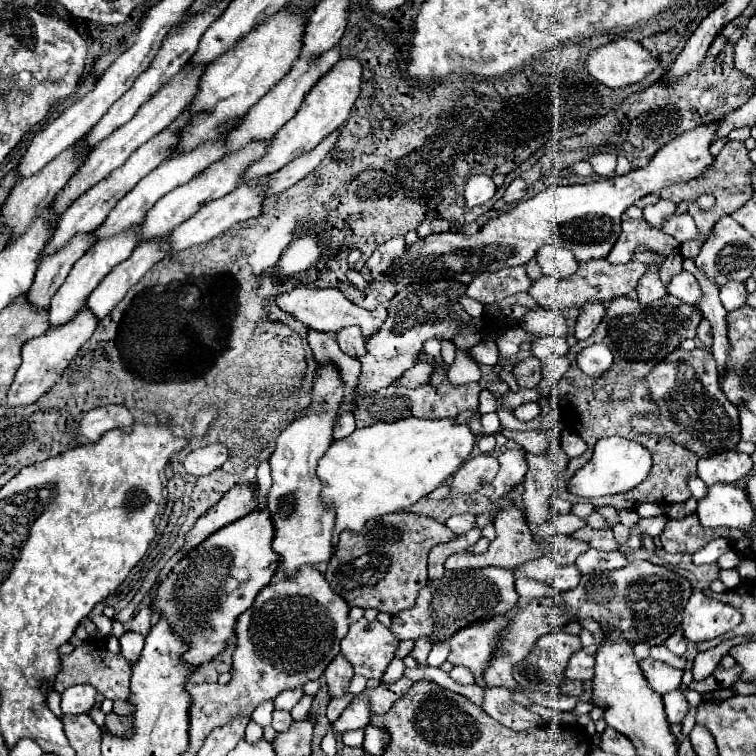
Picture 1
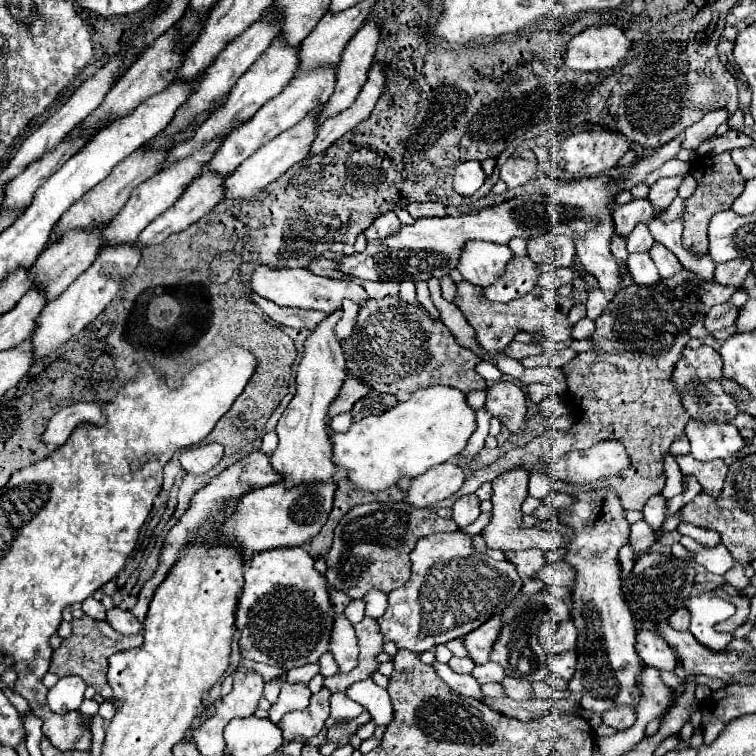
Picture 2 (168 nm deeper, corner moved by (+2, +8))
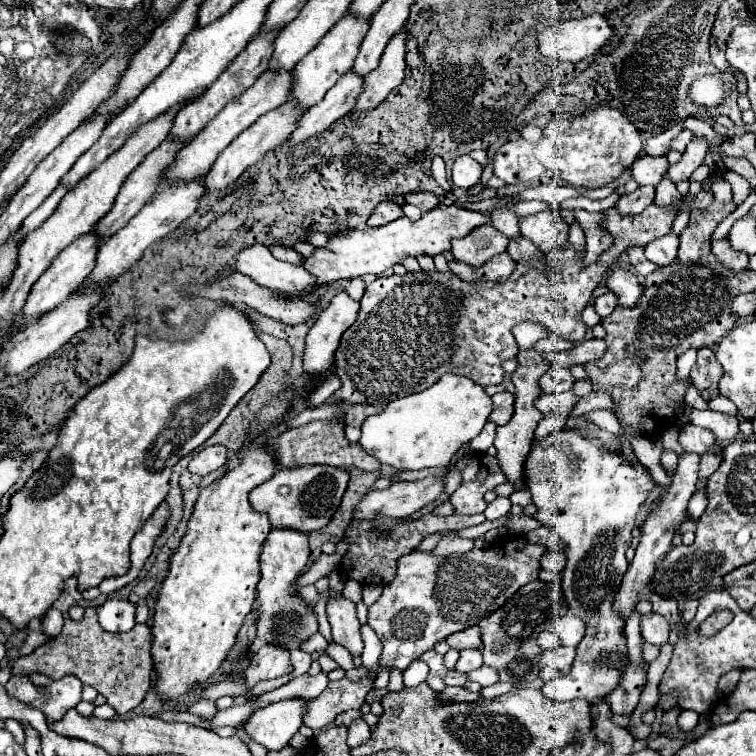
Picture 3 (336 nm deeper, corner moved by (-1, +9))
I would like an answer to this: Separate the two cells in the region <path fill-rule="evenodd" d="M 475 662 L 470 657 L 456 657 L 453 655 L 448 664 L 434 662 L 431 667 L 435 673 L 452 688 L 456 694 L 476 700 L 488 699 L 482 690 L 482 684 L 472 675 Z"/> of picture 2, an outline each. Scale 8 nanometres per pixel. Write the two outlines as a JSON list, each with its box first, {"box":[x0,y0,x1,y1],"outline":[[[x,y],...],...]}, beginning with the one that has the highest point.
[{"box":[448,655,476,674],"outline":[[[453,655],[449,659],[448,666],[450,666],[451,670],[455,673],[472,674],[476,665],[470,657],[456,657]]]},{"box":[431,662,488,700],"outline":[[[434,662],[431,667],[435,673],[452,688],[456,694],[464,697],[476,698],[476,700],[488,699],[488,696],[482,690],[482,684],[477,681],[472,674],[458,674],[451,670],[448,664]]]}]

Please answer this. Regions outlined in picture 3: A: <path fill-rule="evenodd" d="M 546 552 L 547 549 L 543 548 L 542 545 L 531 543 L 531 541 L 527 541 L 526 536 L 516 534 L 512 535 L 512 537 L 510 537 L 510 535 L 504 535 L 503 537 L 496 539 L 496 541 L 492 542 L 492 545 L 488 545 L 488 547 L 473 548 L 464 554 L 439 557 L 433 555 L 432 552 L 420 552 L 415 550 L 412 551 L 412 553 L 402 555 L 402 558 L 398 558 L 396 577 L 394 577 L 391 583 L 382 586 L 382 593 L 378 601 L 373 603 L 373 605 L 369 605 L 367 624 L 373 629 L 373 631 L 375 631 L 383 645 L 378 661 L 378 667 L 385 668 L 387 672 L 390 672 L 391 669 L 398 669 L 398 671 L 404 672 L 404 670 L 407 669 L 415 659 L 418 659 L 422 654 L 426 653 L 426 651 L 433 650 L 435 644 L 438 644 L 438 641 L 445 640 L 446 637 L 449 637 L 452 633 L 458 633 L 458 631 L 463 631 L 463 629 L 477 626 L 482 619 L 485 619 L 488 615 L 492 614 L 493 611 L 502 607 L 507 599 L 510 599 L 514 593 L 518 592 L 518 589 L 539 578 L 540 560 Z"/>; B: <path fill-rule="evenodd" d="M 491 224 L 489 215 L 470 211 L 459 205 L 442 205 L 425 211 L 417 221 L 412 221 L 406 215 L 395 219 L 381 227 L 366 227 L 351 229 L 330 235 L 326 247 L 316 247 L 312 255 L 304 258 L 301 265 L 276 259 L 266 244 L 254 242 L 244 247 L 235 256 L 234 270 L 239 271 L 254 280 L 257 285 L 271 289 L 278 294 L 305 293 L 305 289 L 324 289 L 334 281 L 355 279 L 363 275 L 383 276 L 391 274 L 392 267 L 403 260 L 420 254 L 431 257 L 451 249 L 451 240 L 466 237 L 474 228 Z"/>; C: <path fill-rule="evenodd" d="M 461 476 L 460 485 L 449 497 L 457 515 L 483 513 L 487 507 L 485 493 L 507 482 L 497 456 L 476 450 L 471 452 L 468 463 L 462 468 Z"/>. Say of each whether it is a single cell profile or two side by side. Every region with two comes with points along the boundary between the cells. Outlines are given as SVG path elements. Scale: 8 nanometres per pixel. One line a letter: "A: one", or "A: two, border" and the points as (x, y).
A: one
B: two, border (301, 266), (315, 279), (315, 288)
C: one

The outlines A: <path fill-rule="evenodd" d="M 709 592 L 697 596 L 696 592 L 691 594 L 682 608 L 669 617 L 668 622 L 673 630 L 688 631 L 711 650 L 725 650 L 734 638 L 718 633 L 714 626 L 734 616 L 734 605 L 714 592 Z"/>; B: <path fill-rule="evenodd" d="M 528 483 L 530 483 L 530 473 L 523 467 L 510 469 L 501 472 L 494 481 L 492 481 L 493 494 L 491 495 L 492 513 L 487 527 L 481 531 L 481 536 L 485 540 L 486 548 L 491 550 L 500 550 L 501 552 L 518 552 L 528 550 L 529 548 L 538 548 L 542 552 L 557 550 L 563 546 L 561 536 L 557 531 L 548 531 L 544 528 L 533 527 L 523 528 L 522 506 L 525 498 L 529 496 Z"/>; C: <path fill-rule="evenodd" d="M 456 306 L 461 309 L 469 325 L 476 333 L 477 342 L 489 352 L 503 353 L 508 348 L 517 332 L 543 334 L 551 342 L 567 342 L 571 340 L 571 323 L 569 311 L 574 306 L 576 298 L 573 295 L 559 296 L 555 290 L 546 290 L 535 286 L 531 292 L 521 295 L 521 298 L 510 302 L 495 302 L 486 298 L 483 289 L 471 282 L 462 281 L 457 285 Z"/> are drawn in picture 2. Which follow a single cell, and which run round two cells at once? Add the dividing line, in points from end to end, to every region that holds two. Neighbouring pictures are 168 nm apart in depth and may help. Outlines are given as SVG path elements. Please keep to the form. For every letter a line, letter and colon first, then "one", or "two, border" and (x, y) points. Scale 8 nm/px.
A: two, border (682, 606), (689, 613), (688, 630)
B: one
C: one

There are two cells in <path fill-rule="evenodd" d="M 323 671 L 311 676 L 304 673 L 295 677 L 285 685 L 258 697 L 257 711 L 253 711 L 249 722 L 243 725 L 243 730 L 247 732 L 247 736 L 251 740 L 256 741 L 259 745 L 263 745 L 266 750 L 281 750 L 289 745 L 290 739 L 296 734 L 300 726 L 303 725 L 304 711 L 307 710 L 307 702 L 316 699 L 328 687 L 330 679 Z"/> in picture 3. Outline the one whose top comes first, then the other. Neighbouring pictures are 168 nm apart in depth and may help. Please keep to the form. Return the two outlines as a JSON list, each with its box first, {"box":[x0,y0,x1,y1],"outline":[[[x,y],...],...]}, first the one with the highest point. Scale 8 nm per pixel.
[{"box":[258,671,330,709],"outline":[[[323,671],[311,676],[304,673],[301,676],[295,677],[285,685],[258,697],[258,708],[264,709],[270,703],[278,703],[282,699],[295,699],[296,697],[304,697],[305,699],[316,699],[328,687],[330,679]]]},{"box":[243,697,309,750],"outline":[[[296,697],[270,703],[264,709],[253,711],[243,730],[251,740],[263,745],[266,750],[281,750],[303,725],[304,711],[309,699]]]}]

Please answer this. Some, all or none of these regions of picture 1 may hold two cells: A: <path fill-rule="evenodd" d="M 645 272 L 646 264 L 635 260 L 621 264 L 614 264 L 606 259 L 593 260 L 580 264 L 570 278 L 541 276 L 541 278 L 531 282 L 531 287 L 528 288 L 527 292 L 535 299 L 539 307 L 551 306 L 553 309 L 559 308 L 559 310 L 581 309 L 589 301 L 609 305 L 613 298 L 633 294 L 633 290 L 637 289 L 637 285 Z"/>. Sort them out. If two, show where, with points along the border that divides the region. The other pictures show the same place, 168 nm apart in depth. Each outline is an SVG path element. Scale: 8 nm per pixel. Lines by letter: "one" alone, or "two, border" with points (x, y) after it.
A: one

